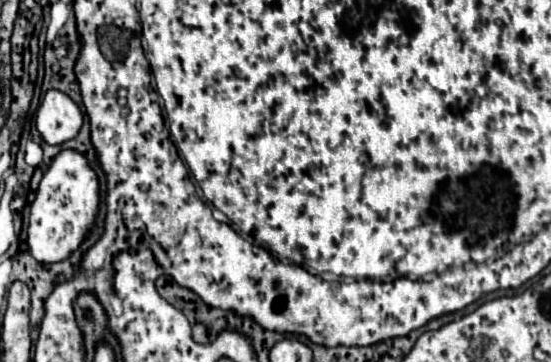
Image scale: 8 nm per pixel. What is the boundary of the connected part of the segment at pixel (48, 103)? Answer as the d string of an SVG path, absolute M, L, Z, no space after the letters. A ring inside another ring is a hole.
M57 89L47 91L37 111L37 131L49 145L61 145L73 139L81 129L81 113L73 99Z

